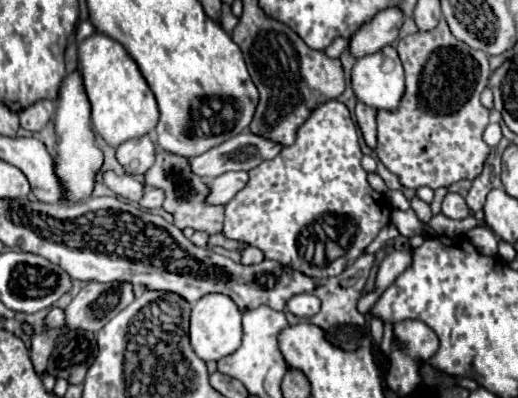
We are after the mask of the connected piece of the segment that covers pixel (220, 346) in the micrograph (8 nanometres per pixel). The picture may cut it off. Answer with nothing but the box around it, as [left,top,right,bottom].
[190,293,242,361]

